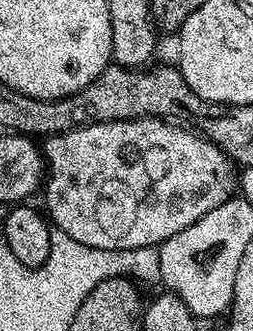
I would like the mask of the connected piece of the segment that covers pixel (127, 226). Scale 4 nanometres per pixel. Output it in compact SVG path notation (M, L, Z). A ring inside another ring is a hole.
M138 117L132 121L110 121L86 125L68 133L57 133L42 142L45 162L46 216L56 230L94 249L156 247L165 239L185 231L201 215L234 196L237 173L234 162L212 141L191 127L161 117Z

